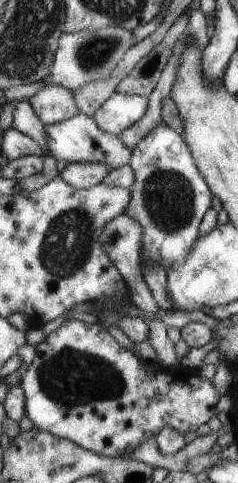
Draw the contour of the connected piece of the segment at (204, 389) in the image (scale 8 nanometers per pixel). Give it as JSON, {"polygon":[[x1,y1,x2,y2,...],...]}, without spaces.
{"polygon":[[65,317,65,321,61,322,59,327,50,332,43,341,34,345,34,348,35,355,27,366,25,373,21,375,21,386,24,393,24,415,31,421,33,427,51,435,68,439,84,450,92,451,94,454,112,458,122,457,122,453,131,451,144,439,151,437,151,435,155,437,163,426,171,426,175,431,184,435,186,431,196,430,211,417,215,415,221,416,215,411,215,404,219,399,219,395,217,395,217,391,213,388,211,381,199,377,195,370,187,370,182,367,164,369,158,361,144,361,138,358,136,354,119,347,119,344,111,337,109,332,95,322,89,322,81,317]]}

